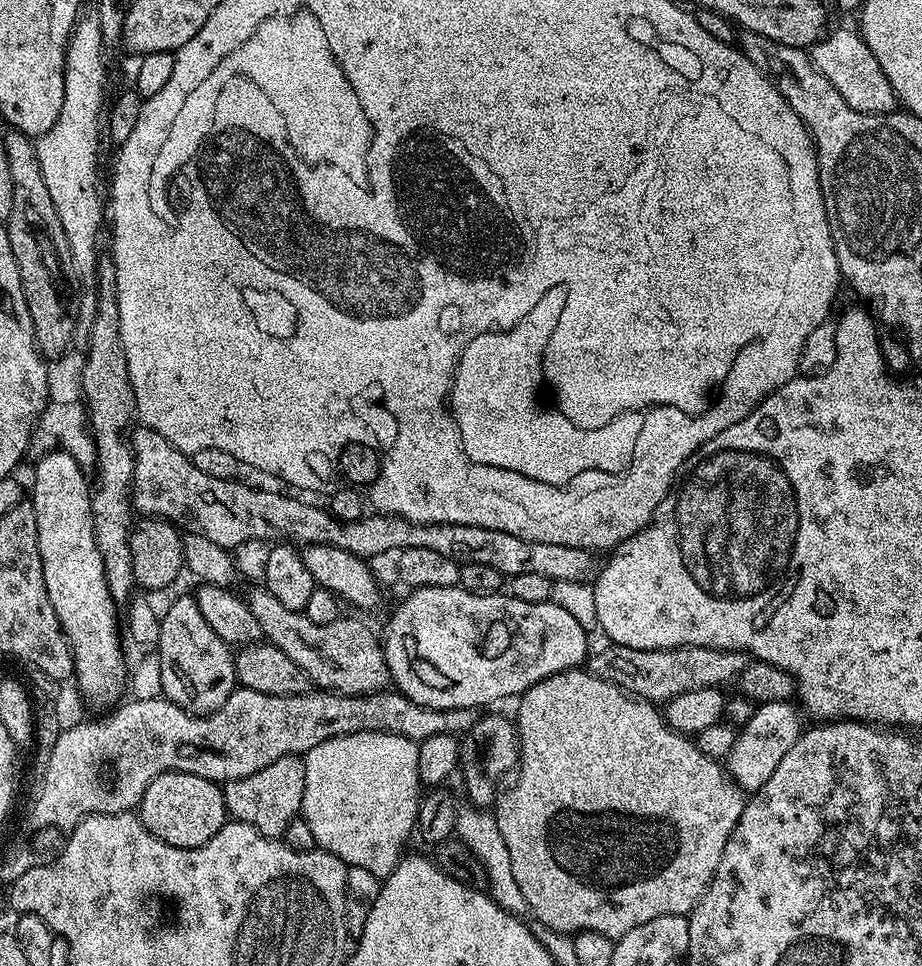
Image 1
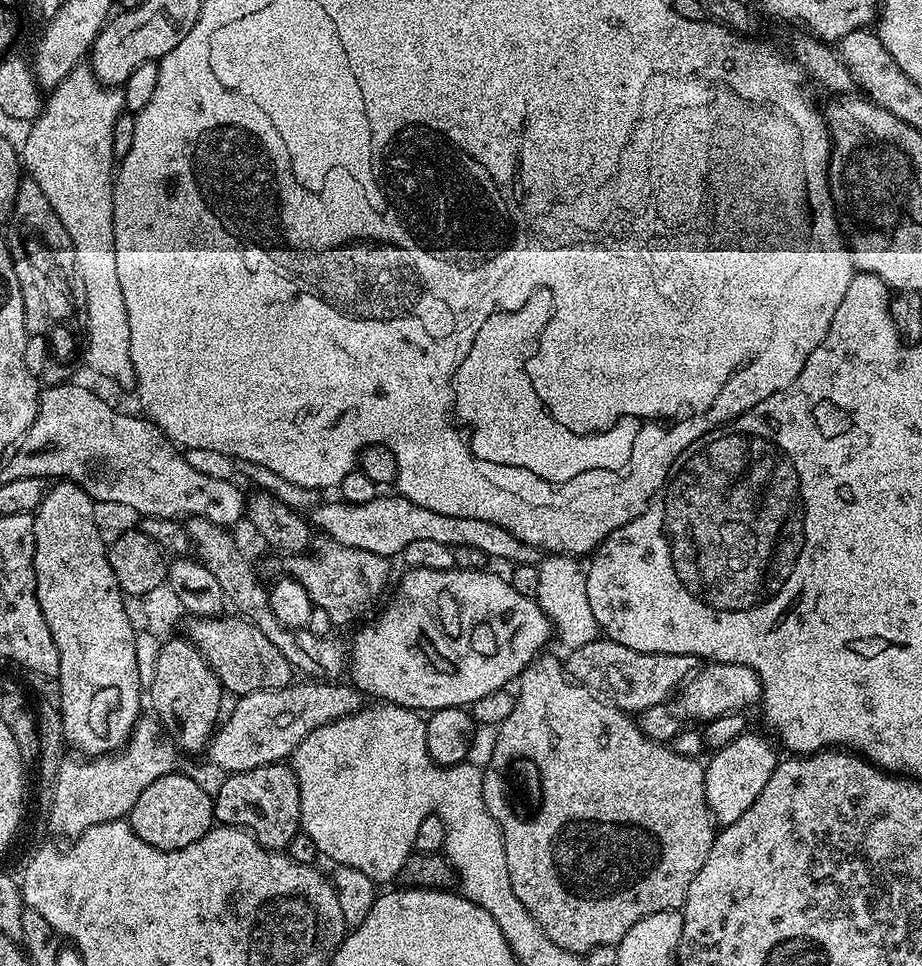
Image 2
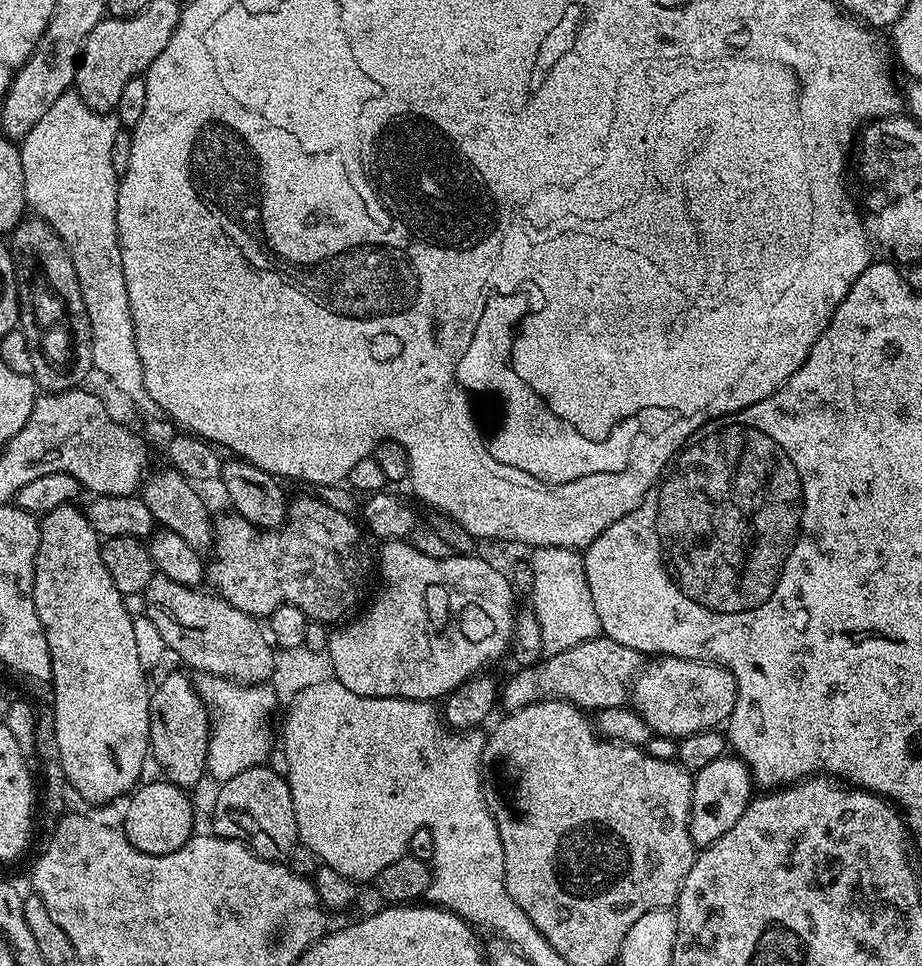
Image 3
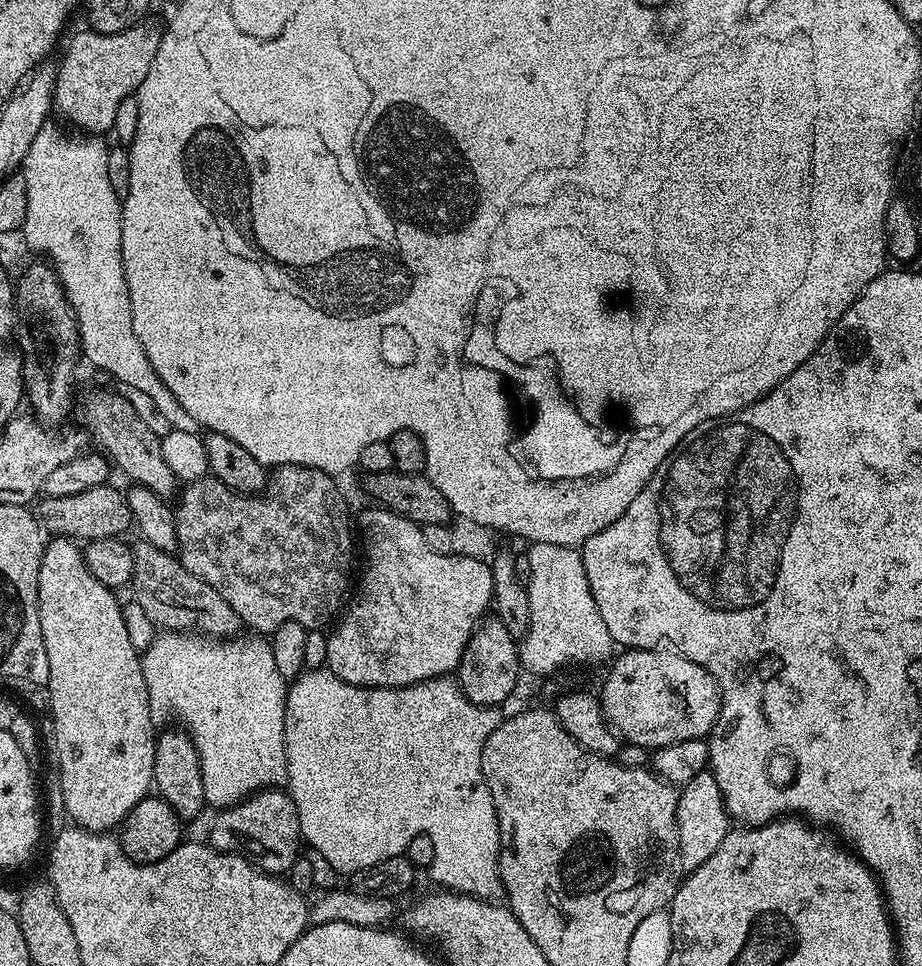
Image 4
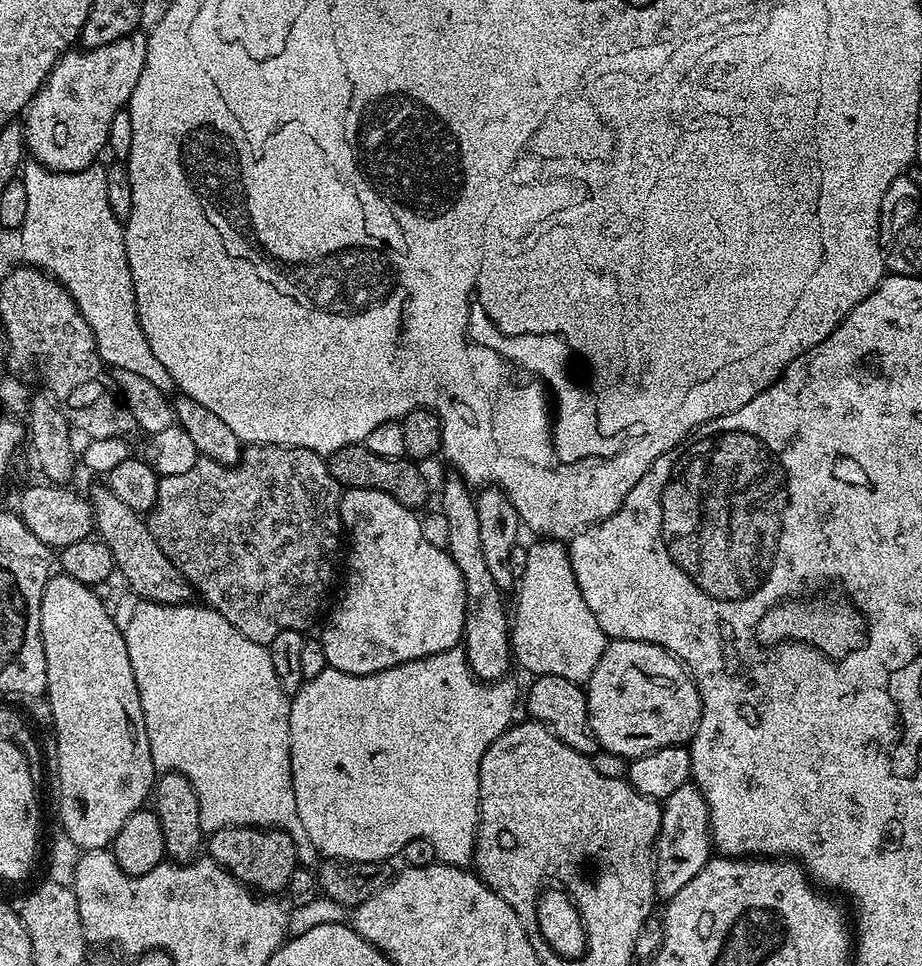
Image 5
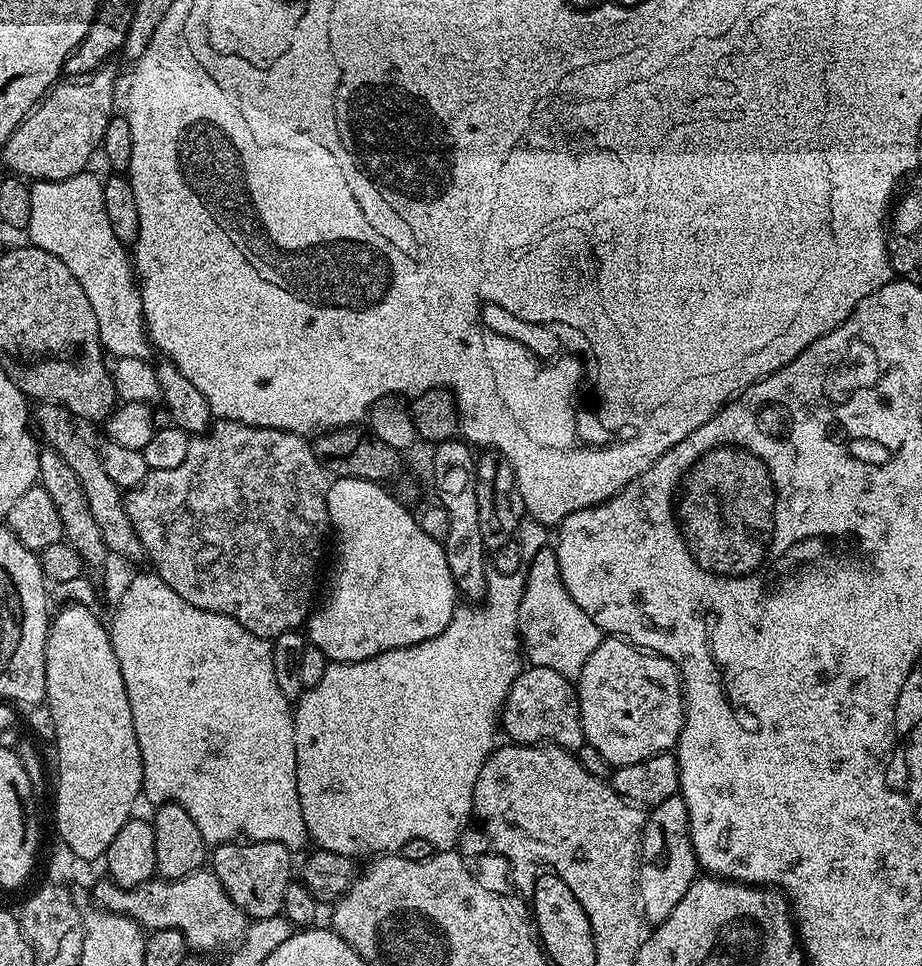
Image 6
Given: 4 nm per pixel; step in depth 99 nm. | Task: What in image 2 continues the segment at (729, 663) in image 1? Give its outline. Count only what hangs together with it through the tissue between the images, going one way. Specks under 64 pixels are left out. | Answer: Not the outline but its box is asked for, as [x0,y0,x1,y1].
[566,638,698,714]

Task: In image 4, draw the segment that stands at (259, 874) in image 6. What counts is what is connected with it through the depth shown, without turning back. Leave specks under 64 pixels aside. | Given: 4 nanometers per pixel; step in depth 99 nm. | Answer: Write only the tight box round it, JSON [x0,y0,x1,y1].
[206,790,302,874]

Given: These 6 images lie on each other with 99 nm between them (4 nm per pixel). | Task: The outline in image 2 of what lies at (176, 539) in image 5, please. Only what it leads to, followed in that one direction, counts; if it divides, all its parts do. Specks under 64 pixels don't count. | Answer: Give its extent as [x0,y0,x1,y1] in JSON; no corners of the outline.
[287,538,392,626]

